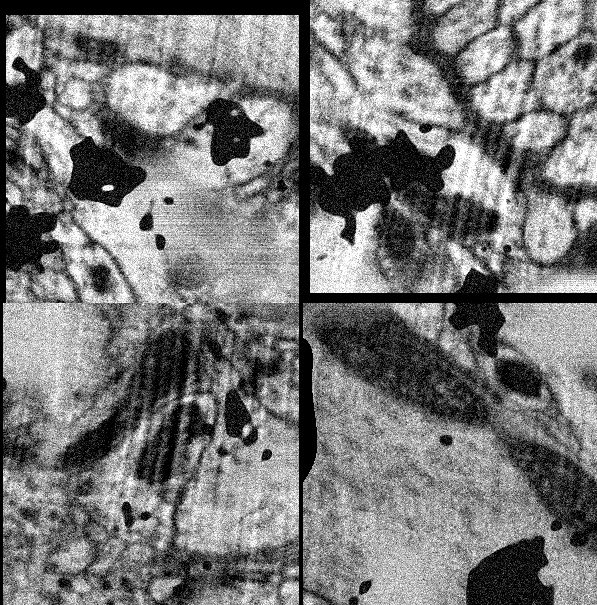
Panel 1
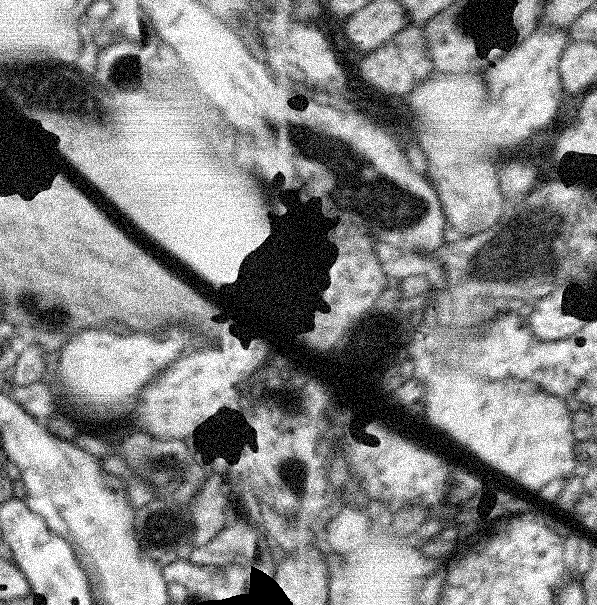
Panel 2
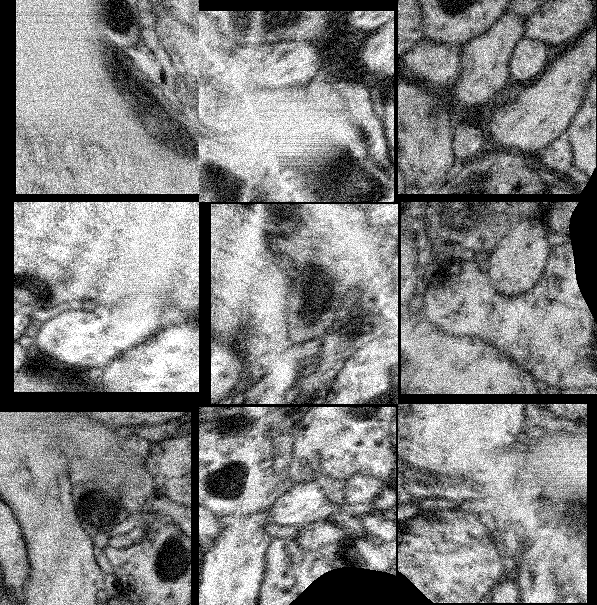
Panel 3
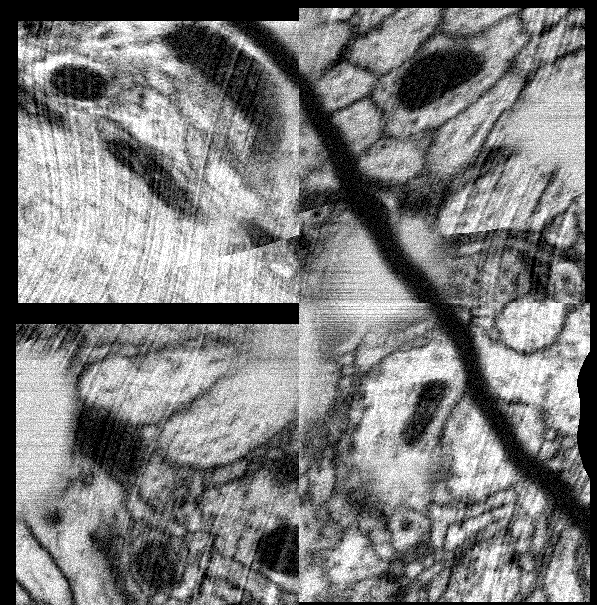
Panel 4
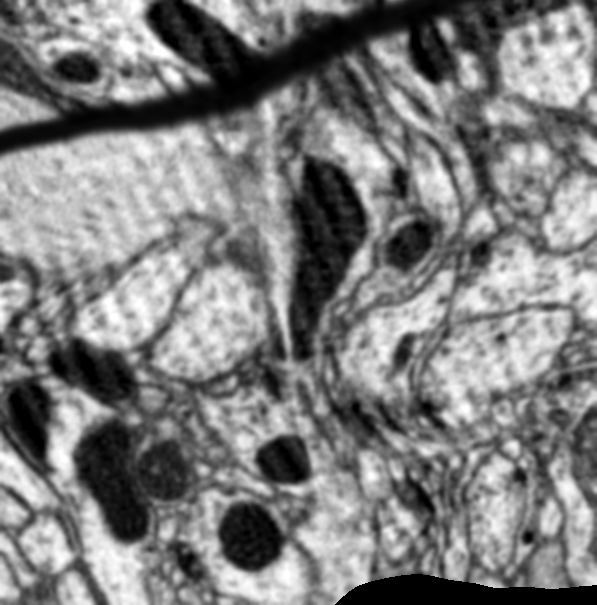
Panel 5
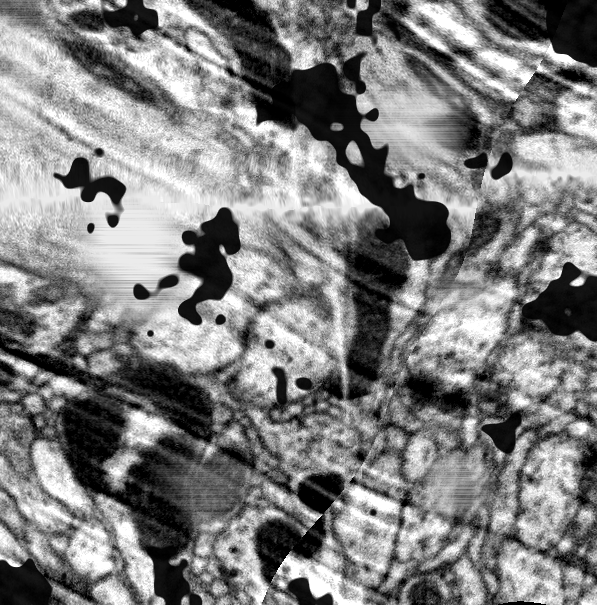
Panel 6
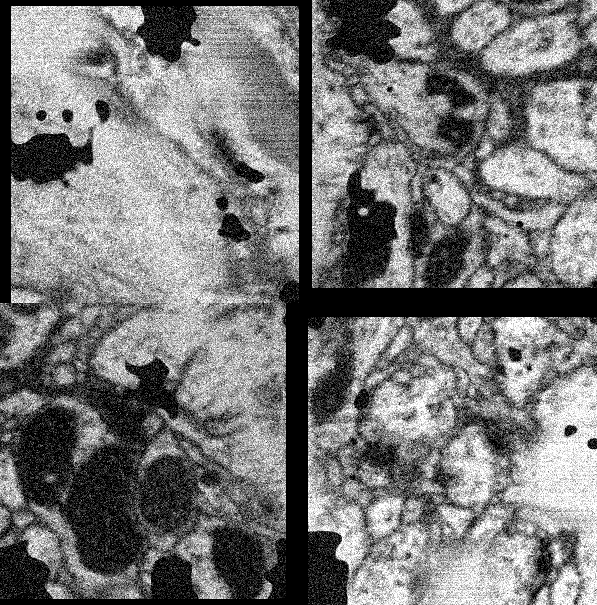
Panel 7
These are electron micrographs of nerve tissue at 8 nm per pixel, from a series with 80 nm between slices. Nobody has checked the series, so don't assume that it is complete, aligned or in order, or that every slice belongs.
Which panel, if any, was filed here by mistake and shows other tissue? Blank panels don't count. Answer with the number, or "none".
none

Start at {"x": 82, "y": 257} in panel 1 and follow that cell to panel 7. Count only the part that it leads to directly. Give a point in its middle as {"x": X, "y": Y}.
{"x": 0, "y": 474}

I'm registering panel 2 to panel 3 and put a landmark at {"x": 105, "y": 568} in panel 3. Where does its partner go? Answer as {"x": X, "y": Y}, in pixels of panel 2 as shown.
{"x": 176, "y": 586}

